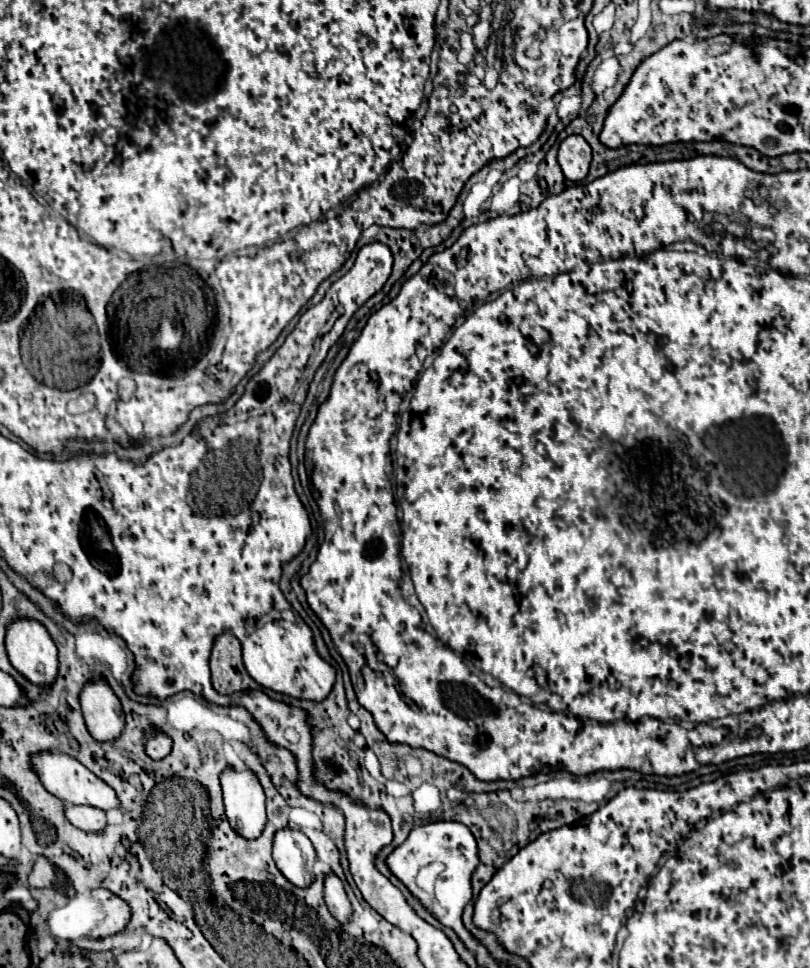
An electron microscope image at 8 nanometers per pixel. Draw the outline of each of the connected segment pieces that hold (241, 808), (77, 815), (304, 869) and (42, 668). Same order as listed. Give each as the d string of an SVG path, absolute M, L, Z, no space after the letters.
M228 766L220 774L224 790L226 816L232 820L232 828L242 836L260 836L266 824L266 796L258 776L252 770L236 770Z
M68 804L66 806L66 816L76 828L86 830L86 832L102 832L108 824L106 812L100 810L100 808L92 808L92 806Z
M282 828L274 834L272 856L278 870L296 886L308 886L314 880L312 864L316 852L308 836L292 828Z
M16 618L6 630L6 652L12 666L34 684L52 684L58 674L58 652L46 626L34 618Z

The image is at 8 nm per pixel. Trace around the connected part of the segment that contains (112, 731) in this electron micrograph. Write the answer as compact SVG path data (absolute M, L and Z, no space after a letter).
M106 678L86 682L80 694L80 702L88 732L96 740L114 740L120 736L124 728L122 704Z

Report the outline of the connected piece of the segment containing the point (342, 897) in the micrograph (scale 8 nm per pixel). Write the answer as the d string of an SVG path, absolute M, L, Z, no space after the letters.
M326 874L324 878L324 900L336 920L344 922L350 916L350 900L344 890L344 882L336 874Z

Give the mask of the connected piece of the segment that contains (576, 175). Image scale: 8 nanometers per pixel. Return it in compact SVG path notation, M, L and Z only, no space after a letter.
M568 136L558 148L558 164L566 180L584 180L588 174L588 142L580 136Z

